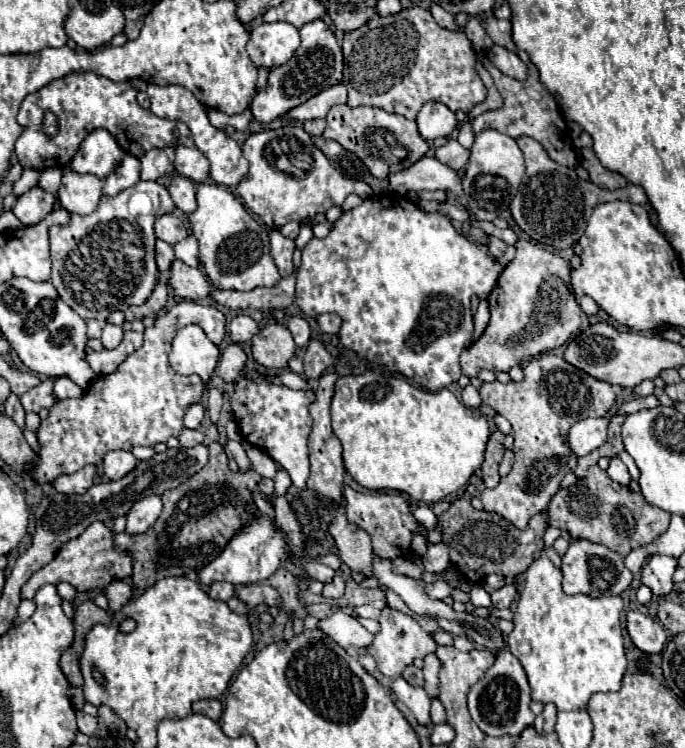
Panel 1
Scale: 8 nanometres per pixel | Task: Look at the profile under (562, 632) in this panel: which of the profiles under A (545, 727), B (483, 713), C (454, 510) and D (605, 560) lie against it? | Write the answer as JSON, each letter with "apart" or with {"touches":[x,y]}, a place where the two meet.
{"A":{"touches":[553,704]},"B":{"touches":[523,668]},"C":{"touches":[531,563]},"D":{"touches":[581,593]}}

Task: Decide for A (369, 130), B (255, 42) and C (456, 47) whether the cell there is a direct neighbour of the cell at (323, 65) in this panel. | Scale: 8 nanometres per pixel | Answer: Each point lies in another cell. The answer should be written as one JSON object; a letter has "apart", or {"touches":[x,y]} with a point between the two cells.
{"A":"apart","B":{"touches":[292,56]},"C":{"touches":[343,62]}}

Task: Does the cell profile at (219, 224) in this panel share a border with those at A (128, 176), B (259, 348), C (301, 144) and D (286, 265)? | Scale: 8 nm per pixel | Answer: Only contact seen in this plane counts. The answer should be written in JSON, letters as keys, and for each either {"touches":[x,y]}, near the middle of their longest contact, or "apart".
{"A":"apart","B":"apart","C":{"touches":[250,212]},"D":{"touches":[269,245]}}

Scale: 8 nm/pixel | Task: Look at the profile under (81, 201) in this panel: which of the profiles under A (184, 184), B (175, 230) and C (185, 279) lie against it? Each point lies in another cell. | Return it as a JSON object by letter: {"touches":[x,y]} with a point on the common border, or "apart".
{"A":"apart","B":"apart","C":"apart"}

